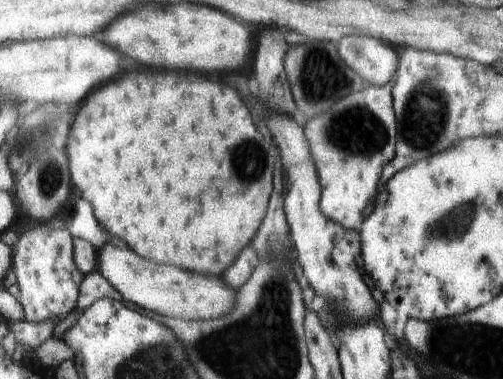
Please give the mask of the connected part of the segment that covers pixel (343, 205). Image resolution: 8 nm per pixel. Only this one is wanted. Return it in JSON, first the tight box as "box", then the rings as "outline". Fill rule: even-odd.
{"box":[304,76,397,231],"outline":[[[395,76],[381,87],[368,84],[360,92],[338,99],[318,120],[304,126],[321,183],[320,209],[330,220],[351,231],[360,227],[358,222],[366,202],[377,194],[382,168],[394,158],[397,141],[391,92],[394,81]]]}

